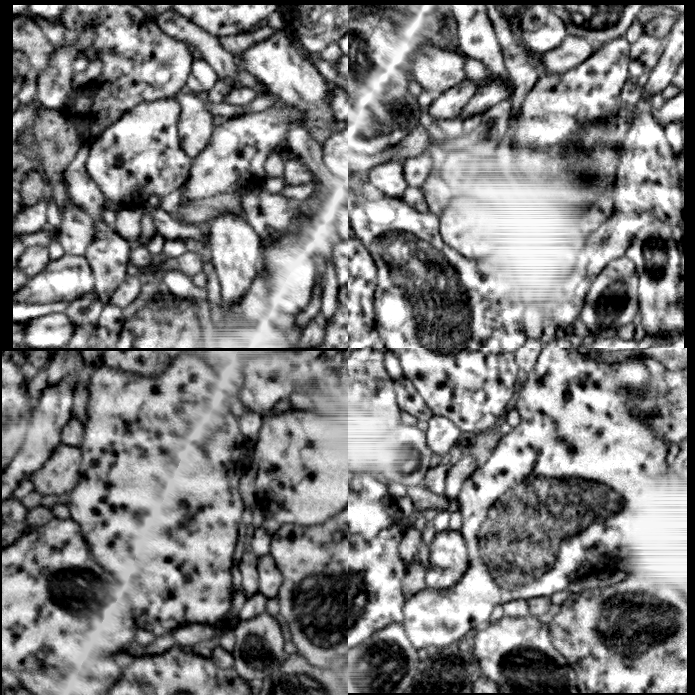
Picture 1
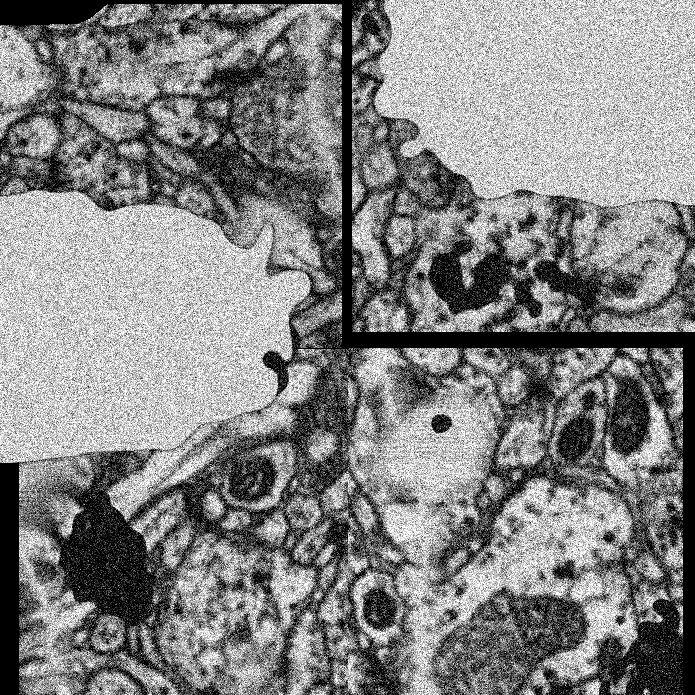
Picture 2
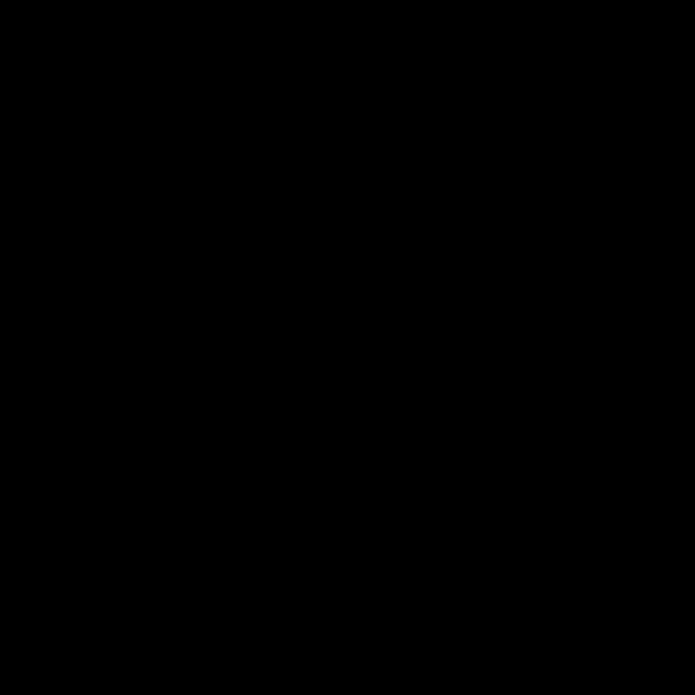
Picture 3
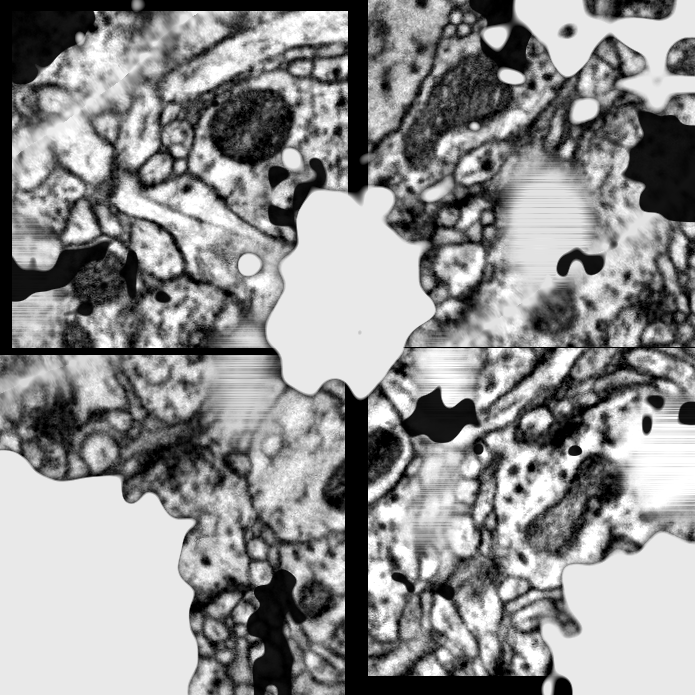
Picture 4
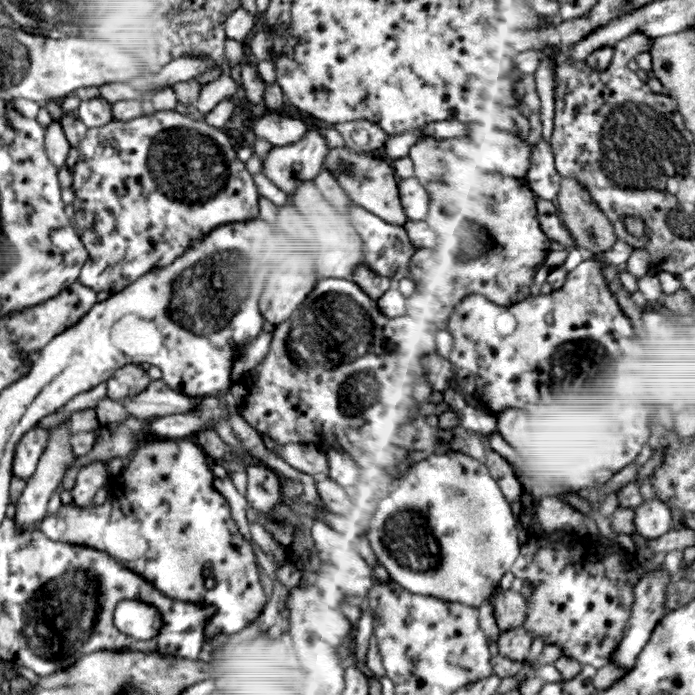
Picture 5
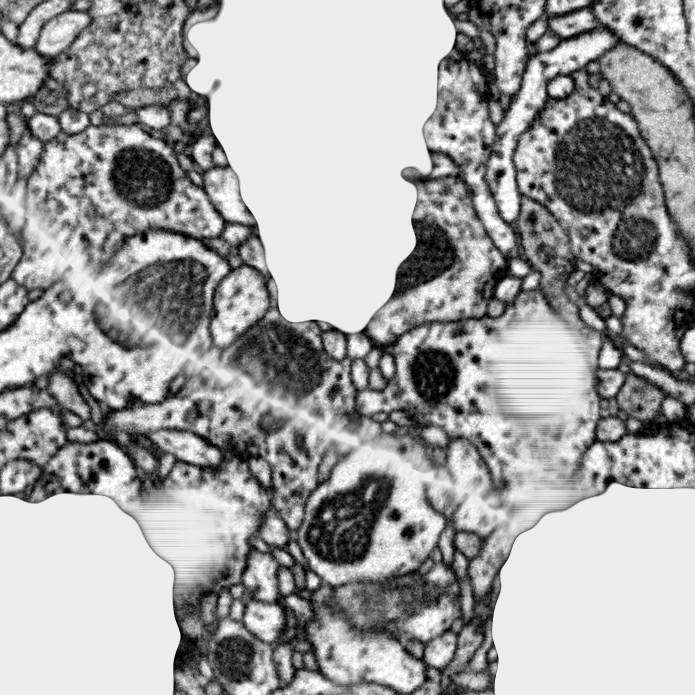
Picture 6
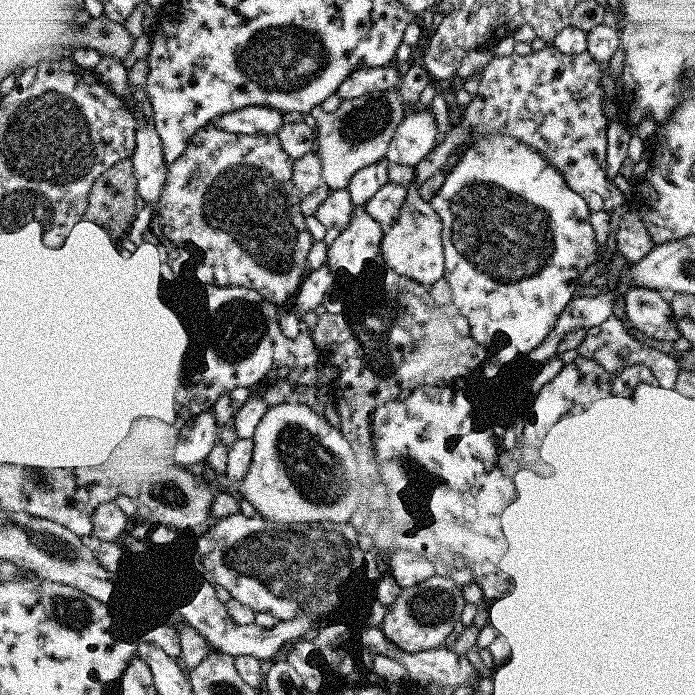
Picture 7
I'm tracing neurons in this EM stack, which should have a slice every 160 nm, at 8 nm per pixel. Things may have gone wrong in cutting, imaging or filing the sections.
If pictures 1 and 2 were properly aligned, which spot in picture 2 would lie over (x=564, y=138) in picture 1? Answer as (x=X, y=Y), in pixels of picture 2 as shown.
(x=218, y=605)

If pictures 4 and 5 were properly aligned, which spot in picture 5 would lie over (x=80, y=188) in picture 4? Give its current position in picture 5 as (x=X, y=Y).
(x=355, y=227)

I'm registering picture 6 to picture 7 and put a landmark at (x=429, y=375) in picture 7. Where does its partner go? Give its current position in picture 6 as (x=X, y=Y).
(x=229, y=433)

